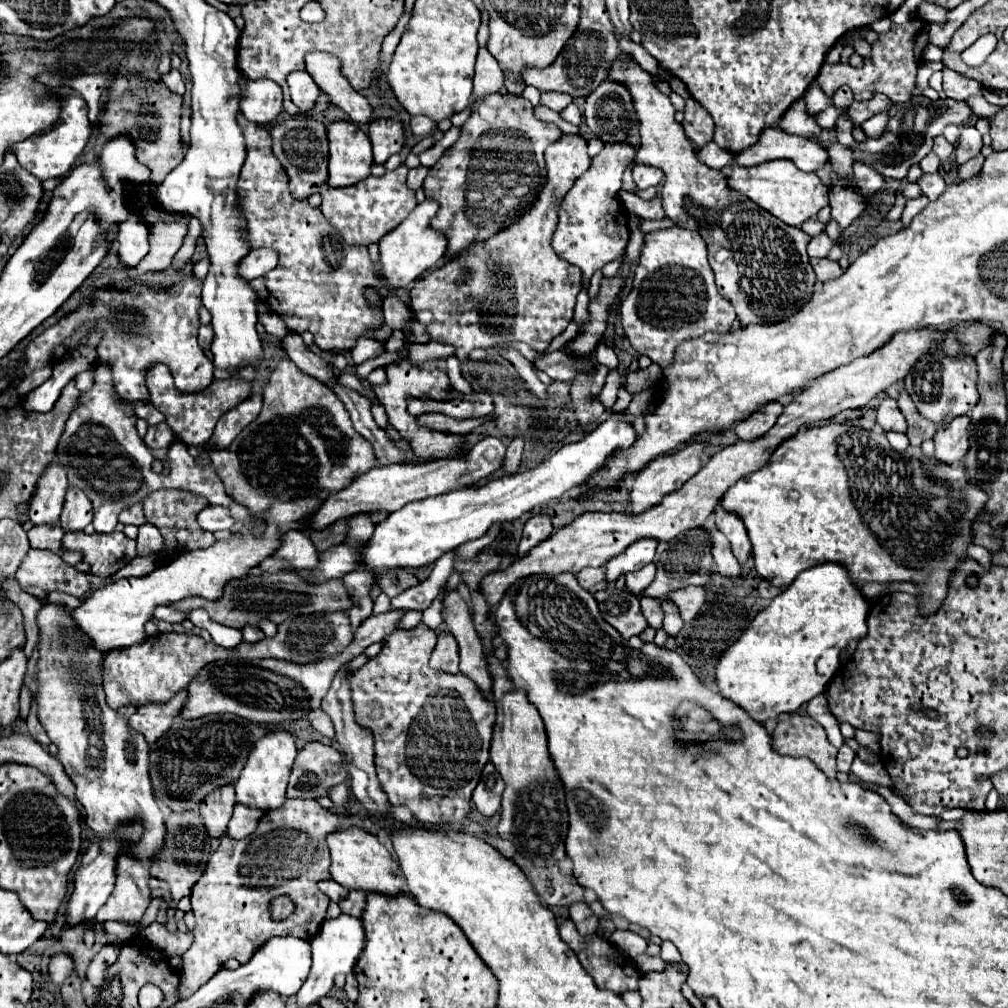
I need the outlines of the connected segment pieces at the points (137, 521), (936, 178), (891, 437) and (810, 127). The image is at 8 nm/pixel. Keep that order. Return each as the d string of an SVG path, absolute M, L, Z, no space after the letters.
M131 507L131 509L123 509L123 513L119 513L119 521L123 525L143 525L147 523L145 515L143 515L143 507Z
M931 173L931 175L921 175L917 179L917 185L921 189L921 193L929 199L929 201L935 201L939 197L939 193L945 191L945 181L939 173Z
M885 431L885 437L887 437L887 441L891 443L891 447L893 447L893 449L897 449L897 451L907 449L907 445L909 445L909 439L907 439L907 435L905 435L905 433Z
M797 101L795 105L791 105L791 109L787 109L787 113L779 119L779 129L785 129L785 133L795 133L801 137L817 137L821 141L835 141L835 129L825 131L821 129L813 117L809 117L805 113L805 101Z

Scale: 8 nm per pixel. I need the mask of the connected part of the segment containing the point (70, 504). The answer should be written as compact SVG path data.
M69 487L63 503L61 525L67 531L83 531L91 521L93 521L93 507L89 497L83 491Z

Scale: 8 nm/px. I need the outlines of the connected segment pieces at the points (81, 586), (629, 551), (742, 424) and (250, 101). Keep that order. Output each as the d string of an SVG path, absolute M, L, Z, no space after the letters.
M31 549L17 569L17 581L37 599L45 599L51 591L61 591L83 599L89 589L89 577L75 567L63 563L57 553Z
M635 541L635 545L629 545L623 553L615 555L605 565L605 577L607 581L617 581L623 573L639 571L655 557L657 541Z
M767 403L757 413L747 417L745 421L739 421L733 429L735 429L737 437L743 439L743 441L759 439L759 437L763 437L775 425L775 421L777 421L781 411L783 411L781 403Z
M259 79L259 81L245 83L243 99L241 99L241 113L249 121L255 121L257 125L273 123L281 111L283 111L281 87L275 85L275 81Z

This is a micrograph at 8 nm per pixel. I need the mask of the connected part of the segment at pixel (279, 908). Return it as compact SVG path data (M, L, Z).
M277 897L273 903L271 903L271 913L273 913L273 919L285 919L293 913L293 903L287 899L287 897Z

